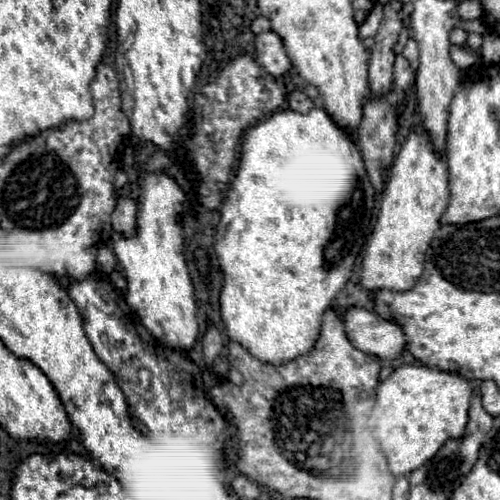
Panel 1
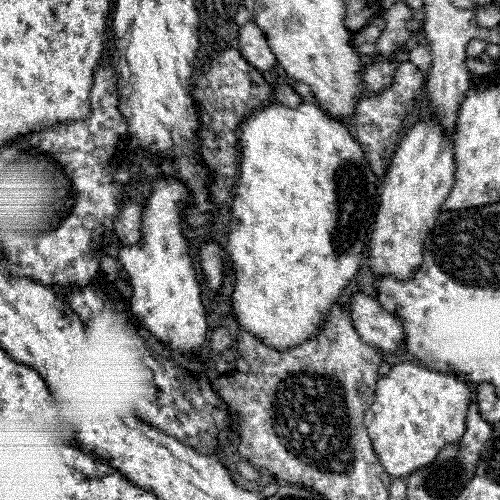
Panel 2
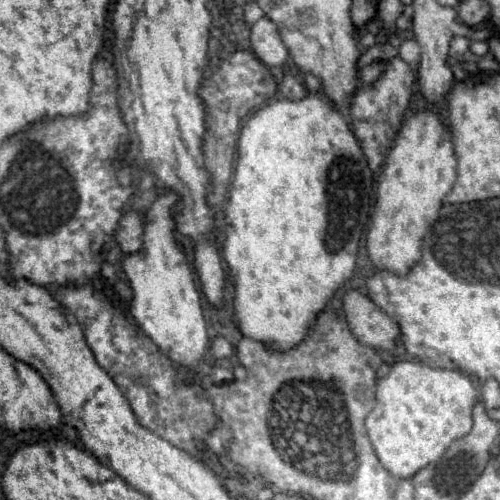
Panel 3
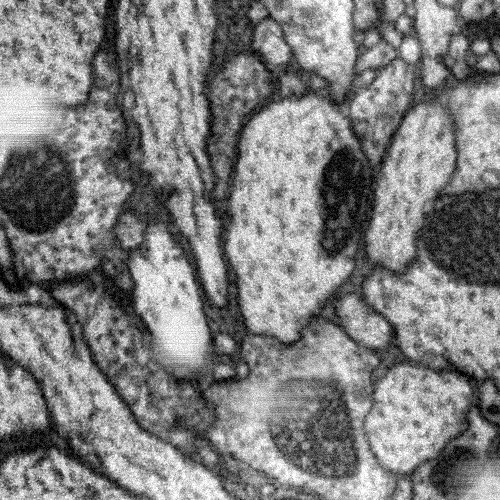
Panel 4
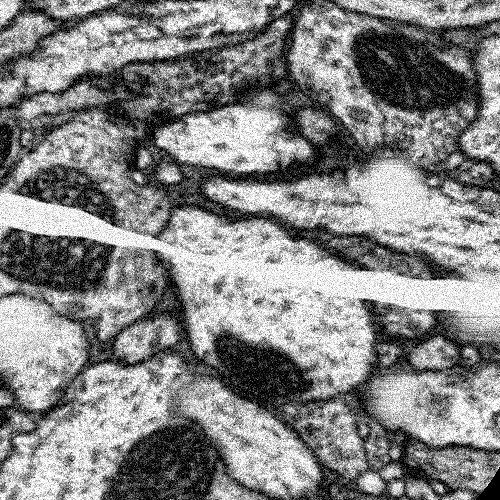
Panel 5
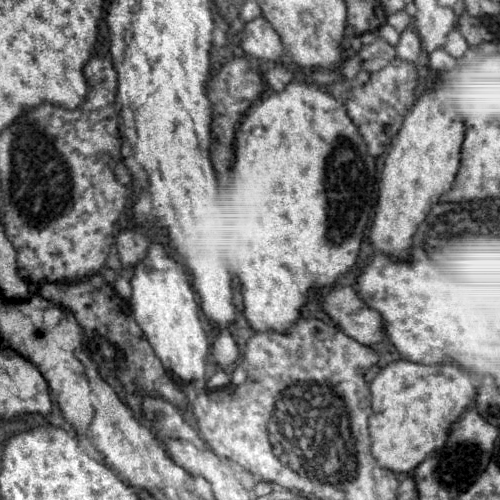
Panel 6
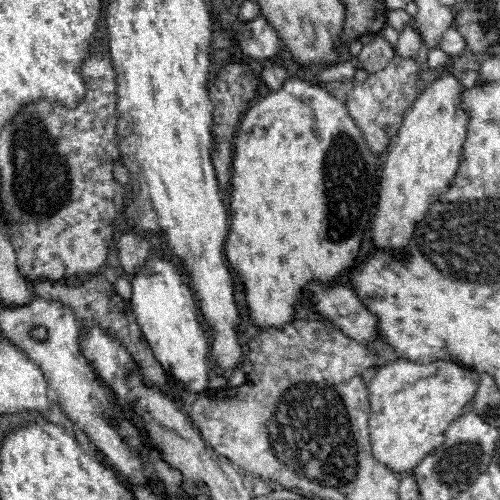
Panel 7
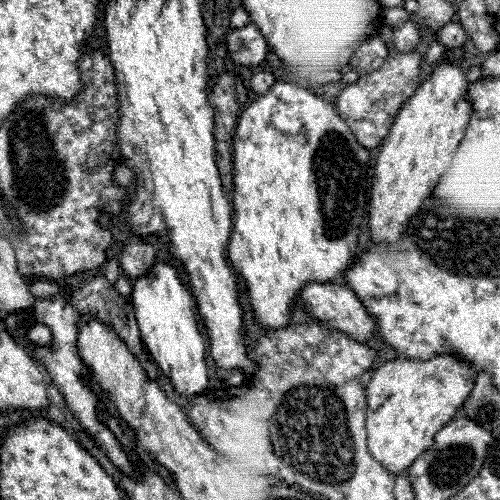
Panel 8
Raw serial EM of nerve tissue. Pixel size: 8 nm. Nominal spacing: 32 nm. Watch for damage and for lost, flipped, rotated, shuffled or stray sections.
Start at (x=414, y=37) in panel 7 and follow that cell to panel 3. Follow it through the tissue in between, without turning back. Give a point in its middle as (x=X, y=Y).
(x=410, y=52)

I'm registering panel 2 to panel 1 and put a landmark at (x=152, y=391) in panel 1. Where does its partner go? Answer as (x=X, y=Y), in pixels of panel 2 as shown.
(x=156, y=385)

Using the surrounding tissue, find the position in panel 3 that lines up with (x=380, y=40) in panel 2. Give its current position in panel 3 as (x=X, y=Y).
(x=378, y=33)

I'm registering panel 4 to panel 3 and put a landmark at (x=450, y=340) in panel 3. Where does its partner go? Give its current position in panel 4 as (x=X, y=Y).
(x=448, y=343)

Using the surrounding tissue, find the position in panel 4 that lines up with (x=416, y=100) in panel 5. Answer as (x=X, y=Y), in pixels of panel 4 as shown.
(x=55, y=163)

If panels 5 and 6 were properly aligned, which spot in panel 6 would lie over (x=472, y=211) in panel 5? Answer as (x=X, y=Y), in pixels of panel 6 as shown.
(x=140, y=58)

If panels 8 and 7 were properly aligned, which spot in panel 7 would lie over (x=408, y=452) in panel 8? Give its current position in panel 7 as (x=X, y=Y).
(x=414, y=450)

